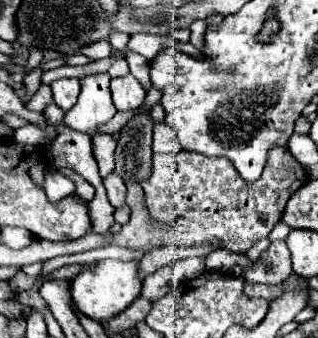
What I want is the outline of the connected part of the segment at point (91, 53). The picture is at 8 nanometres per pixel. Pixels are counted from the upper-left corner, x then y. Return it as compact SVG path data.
M102 40L101 42L95 42L86 46L81 50L80 54L83 54L93 60L99 60L110 56L111 51L111 44L106 40Z

